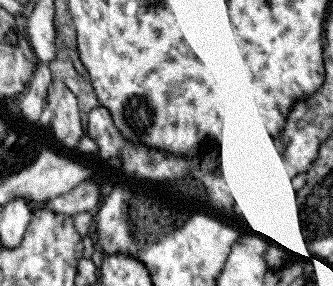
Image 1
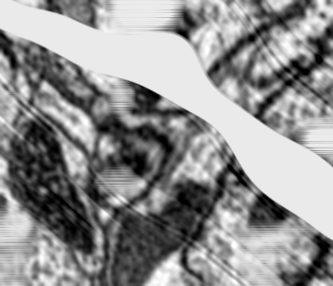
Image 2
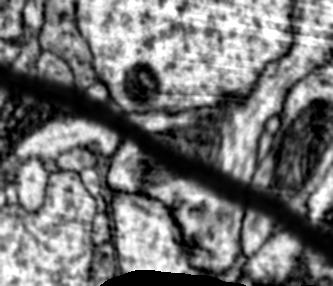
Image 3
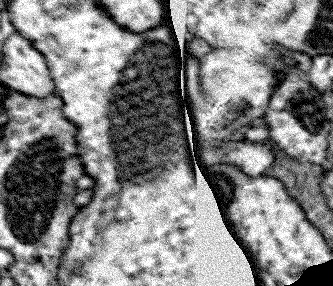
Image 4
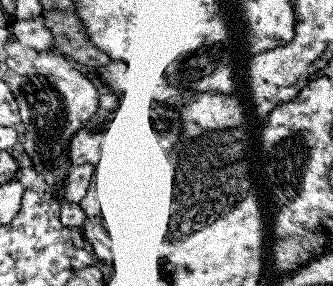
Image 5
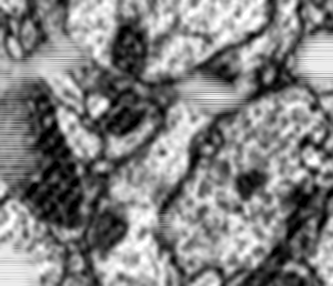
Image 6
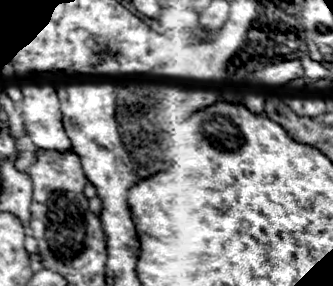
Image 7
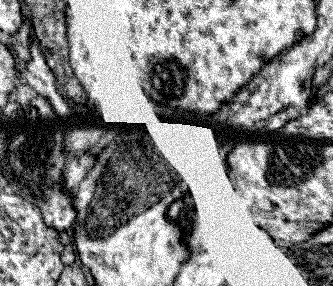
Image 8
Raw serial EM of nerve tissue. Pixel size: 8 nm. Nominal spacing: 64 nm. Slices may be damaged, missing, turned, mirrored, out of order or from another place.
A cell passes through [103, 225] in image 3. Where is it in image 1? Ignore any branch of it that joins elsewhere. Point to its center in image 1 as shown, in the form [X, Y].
[87, 270]

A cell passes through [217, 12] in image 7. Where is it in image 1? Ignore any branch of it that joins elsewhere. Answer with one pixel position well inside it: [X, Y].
[85, 197]

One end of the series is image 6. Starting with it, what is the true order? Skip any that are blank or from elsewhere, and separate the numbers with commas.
6, 2, 8, 5, 4, 1, 3, 7

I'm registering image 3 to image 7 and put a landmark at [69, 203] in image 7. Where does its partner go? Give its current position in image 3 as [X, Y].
[293, 147]

